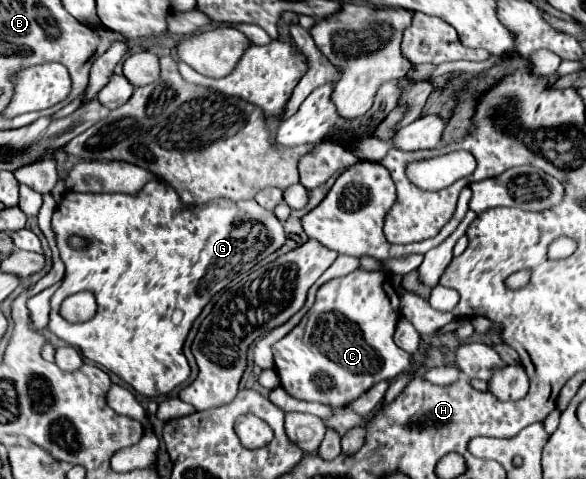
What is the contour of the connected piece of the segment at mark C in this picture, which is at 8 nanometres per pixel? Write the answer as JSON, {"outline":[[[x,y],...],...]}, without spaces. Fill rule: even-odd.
{"outline":[[[356,269],[344,277],[336,277],[328,283],[324,283],[318,293],[312,309],[306,313],[306,317],[286,335],[282,337],[274,347],[274,367],[280,377],[282,387],[288,395],[302,399],[302,401],[318,401],[328,403],[334,407],[334,417],[326,419],[326,427],[334,427],[340,435],[344,435],[350,427],[362,425],[362,417],[346,409],[344,405],[356,397],[360,397],[364,391],[368,391],[372,385],[380,381],[396,379],[400,373],[404,373],[412,361],[410,353],[402,351],[394,343],[394,331],[396,321],[400,319],[398,309],[398,291],[394,289],[390,275],[382,271],[364,271]],[[316,349],[324,355],[324,359],[316,359]]]}

